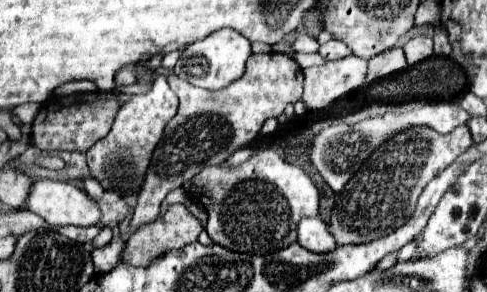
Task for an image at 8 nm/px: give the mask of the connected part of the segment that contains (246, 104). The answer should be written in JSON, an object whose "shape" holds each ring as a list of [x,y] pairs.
{"shape":[[[259,53],[259,55],[251,55],[247,59],[247,71],[241,79],[233,81],[229,87],[221,89],[221,91],[207,91],[201,87],[195,87],[183,79],[179,79],[177,75],[169,75],[169,87],[177,93],[179,97],[179,111],[177,115],[171,119],[171,123],[165,127],[163,139],[159,141],[147,177],[145,177],[145,185],[137,197],[137,207],[131,219],[131,227],[129,227],[129,235],[143,223],[155,221],[159,215],[159,207],[163,203],[163,199],[167,197],[169,191],[179,189],[183,183],[191,181],[193,175],[197,175],[203,167],[207,165],[221,165],[223,161],[229,159],[229,155],[241,147],[245,147],[247,143],[251,143],[255,139],[255,135],[261,131],[263,123],[269,117],[279,117],[283,113],[283,109],[289,103],[297,103],[301,99],[303,93],[303,71],[301,67],[295,63],[293,57],[283,55],[283,53]]]}

